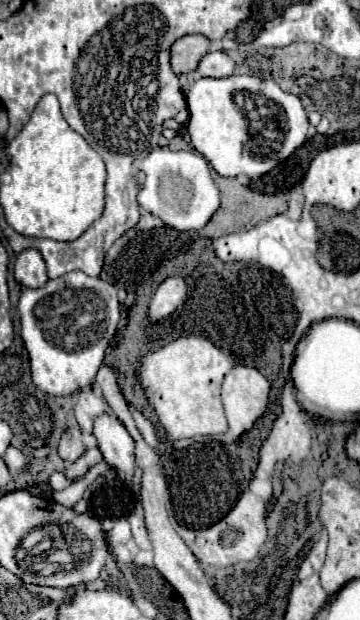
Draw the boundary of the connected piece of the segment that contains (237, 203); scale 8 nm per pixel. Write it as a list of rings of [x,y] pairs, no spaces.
[[[220,177],[218,187],[220,187],[220,193],[222,193],[222,203],[220,203],[220,209],[214,213],[214,217],[212,217],[200,231],[198,231],[202,237],[214,239],[214,237],[222,237],[224,233],[248,231],[248,229],[252,229],[254,225],[258,225],[260,221],[266,221],[266,219],[270,219],[272,215],[284,213],[286,207],[288,207],[284,199],[274,199],[274,197],[256,193],[256,191],[252,191],[250,187],[240,185],[238,179]]]

